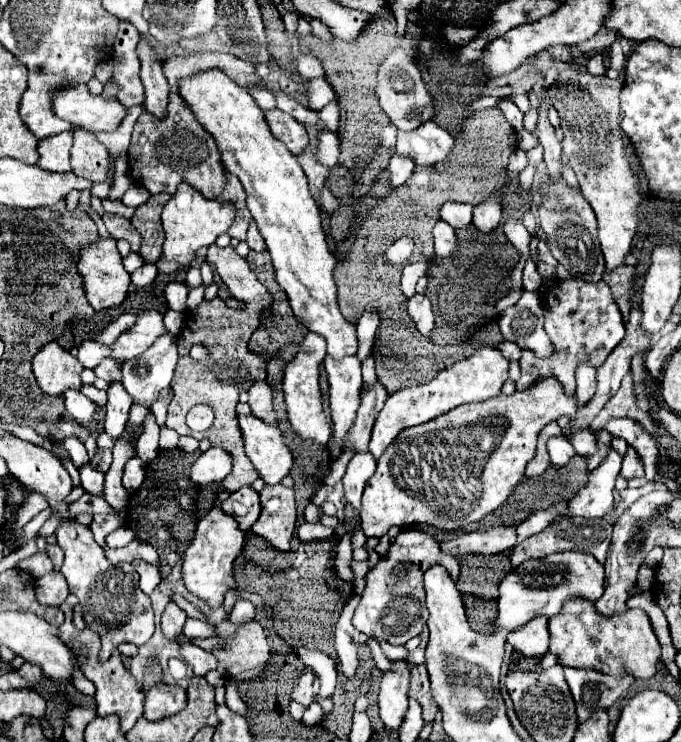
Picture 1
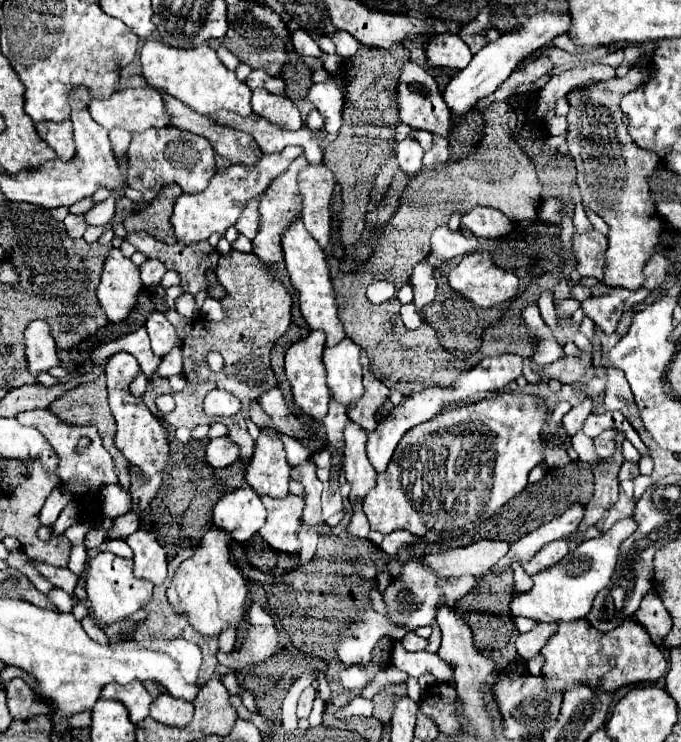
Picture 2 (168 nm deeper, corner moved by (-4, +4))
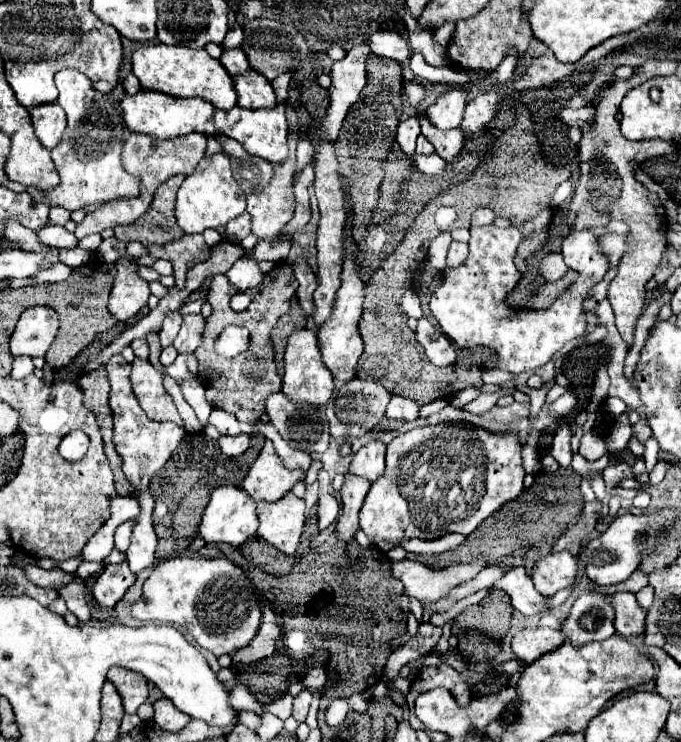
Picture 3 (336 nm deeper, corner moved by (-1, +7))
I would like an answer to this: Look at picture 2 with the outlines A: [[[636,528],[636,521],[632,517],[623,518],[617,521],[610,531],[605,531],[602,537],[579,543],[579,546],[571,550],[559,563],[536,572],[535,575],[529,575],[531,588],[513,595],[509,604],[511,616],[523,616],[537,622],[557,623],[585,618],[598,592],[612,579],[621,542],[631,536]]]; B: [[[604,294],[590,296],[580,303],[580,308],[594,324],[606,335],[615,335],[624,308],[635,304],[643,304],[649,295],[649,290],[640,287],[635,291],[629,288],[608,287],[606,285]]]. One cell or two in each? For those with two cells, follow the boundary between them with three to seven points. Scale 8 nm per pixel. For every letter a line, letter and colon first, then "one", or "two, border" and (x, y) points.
A: one
B: one

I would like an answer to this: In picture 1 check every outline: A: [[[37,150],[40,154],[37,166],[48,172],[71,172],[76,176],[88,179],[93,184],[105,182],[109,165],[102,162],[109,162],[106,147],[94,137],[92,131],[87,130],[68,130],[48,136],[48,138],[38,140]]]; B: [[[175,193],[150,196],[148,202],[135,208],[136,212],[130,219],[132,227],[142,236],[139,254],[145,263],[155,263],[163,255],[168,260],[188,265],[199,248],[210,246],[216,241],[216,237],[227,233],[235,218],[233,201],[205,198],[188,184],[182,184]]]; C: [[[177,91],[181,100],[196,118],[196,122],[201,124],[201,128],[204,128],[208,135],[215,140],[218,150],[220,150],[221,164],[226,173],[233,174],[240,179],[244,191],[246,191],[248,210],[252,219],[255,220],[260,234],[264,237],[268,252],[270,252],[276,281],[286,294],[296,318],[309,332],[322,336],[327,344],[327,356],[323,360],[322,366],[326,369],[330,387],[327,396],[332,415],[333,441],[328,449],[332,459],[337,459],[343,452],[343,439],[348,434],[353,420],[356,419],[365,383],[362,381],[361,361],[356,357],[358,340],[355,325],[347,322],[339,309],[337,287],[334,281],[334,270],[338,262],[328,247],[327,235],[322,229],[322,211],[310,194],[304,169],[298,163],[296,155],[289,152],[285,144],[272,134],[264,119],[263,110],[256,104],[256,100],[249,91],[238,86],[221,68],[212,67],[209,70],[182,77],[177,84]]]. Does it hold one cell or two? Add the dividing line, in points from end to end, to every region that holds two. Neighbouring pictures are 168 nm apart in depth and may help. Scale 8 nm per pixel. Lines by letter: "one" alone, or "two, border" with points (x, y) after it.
A: two, border (73, 130), (71, 147), (68, 152), (71, 169)
B: two, border (171, 195), (160, 214), (160, 223), (164, 235), (162, 254)
C: two, border (327, 355), (329, 354), (335, 358), (355, 355)

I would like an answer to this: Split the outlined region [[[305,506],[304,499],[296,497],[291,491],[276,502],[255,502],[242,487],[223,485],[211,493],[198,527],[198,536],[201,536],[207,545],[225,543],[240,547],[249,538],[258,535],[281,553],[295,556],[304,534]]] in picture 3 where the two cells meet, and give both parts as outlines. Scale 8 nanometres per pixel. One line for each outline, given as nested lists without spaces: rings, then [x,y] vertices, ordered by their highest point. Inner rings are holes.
[[[223,485],[215,488],[205,507],[198,536],[201,536],[207,545],[228,544],[240,547],[243,543],[256,535],[259,521],[256,513],[257,502],[253,501],[240,486]]]
[[[291,491],[276,502],[257,502],[259,527],[256,535],[285,555],[295,556],[302,535],[306,503]]]

